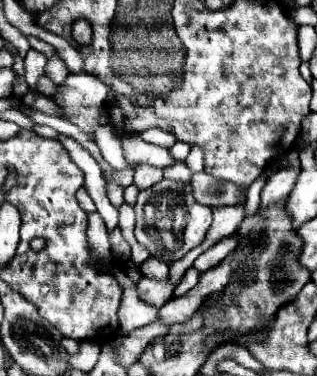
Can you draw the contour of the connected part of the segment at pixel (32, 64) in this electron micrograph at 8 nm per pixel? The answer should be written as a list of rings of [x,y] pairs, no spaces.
[[[30,49],[24,59],[24,71],[26,71],[24,77],[32,89],[36,87],[36,81],[44,75],[44,67],[46,67],[46,57],[40,51]]]

